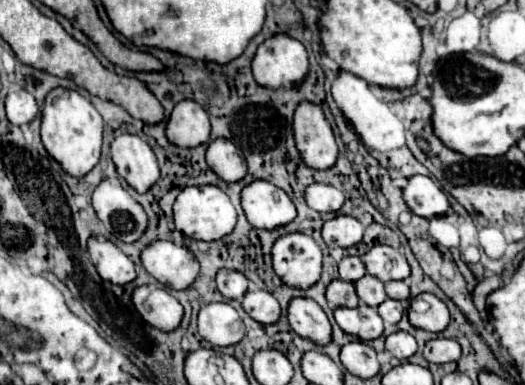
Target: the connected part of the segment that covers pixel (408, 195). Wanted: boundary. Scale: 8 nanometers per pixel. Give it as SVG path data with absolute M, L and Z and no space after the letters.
M428 176L408 178L408 186L402 190L402 194L408 208L422 218L442 216L450 208L448 196Z

